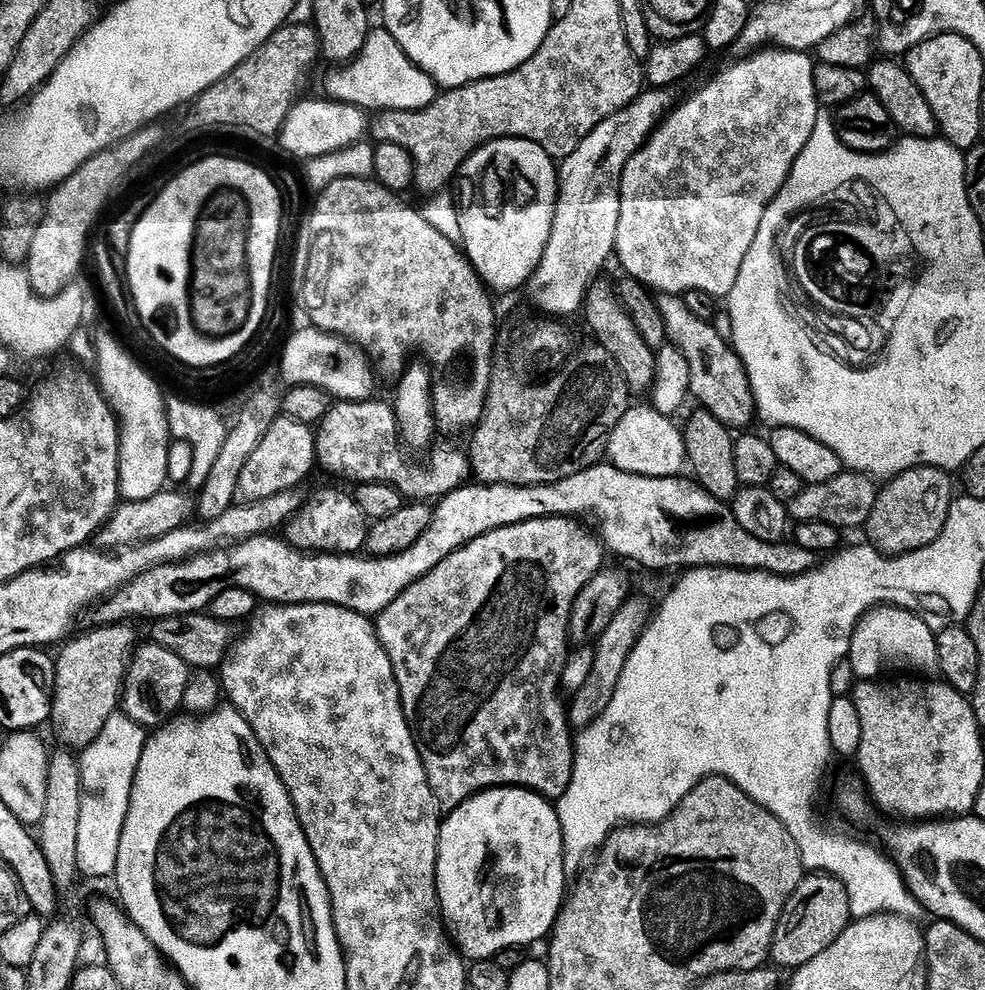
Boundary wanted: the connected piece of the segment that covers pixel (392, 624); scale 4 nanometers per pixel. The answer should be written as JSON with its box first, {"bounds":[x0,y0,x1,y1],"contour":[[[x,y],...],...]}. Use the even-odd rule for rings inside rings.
{"bounds":[374,516,606,810],"contour":[[[547,516],[541,520],[523,520],[520,524],[514,526],[506,526],[505,528],[496,528],[492,532],[482,534],[478,538],[474,538],[470,543],[463,544],[456,552],[451,552],[446,558],[442,558],[442,562],[438,562],[438,566],[434,566],[434,570],[430,570],[430,574],[426,574],[422,578],[418,578],[418,582],[411,584],[402,594],[398,594],[398,598],[394,598],[394,602],[390,602],[390,606],[386,606],[386,610],[382,610],[380,615],[375,617],[374,627],[376,629],[376,637],[380,640],[380,645],[386,650],[386,654],[392,663],[394,670],[394,678],[396,685],[400,691],[400,701],[404,707],[404,713],[408,719],[408,725],[412,731],[412,737],[416,743],[418,754],[422,758],[422,766],[426,770],[426,778],[430,782],[430,790],[436,795],[436,801],[439,802],[441,809],[451,810],[457,808],[459,804],[465,804],[470,797],[475,796],[478,792],[483,792],[490,788],[502,788],[511,786],[514,788],[531,788],[533,792],[537,792],[539,796],[545,797],[553,802],[559,802],[562,794],[566,794],[566,790],[570,786],[570,778],[574,770],[574,762],[576,761],[576,749],[574,747],[574,732],[570,727],[568,718],[568,709],[566,707],[565,697],[562,695],[562,670],[568,661],[570,651],[570,637],[568,635],[568,627],[570,626],[570,614],[574,606],[574,598],[578,598],[578,594],[582,594],[582,586],[586,586],[596,577],[605,567],[606,549],[595,535],[591,536],[582,525],[578,524],[575,519],[566,516]]]}

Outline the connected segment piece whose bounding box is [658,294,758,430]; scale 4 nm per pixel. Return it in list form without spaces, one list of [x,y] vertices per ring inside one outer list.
[[[664,294],[659,297],[660,313],[664,319],[664,325],[668,331],[668,340],[679,348],[680,352],[685,355],[686,361],[690,366],[690,386],[692,387],[691,395],[697,400],[699,407],[703,411],[714,414],[714,418],[727,424],[729,429],[744,430],[748,423],[757,419],[756,399],[750,386],[750,378],[744,369],[744,363],[740,361],[740,356],[736,353],[731,343],[715,327],[715,323],[698,318],[686,310],[686,302],[679,295]]]

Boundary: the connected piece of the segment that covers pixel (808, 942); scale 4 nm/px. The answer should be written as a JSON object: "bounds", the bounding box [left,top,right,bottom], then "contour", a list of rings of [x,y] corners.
{"bounds":[771,874,852,970],"contour":[[[827,874],[805,875],[798,890],[794,890],[794,894],[786,902],[774,930],[771,963],[781,964],[787,970],[806,966],[806,962],[818,958],[822,950],[829,948],[848,929],[852,919],[850,898],[842,881]]]}

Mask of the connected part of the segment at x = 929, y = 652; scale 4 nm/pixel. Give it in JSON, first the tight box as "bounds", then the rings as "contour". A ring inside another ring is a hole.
{"bounds":[847,606,938,680],"contour":[[[876,606],[864,612],[852,630],[852,641],[848,647],[847,663],[852,663],[852,672],[860,680],[875,680],[885,674],[932,674],[938,669],[938,646],[936,632],[927,624],[923,615],[907,608]]]}

